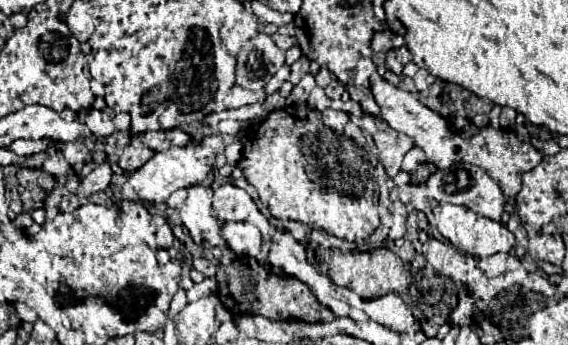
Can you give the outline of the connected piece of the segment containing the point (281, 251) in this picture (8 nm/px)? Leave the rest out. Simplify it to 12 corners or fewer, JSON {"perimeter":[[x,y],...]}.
{"perimeter":[[275,231],[267,259],[275,269],[299,277],[313,289],[319,271],[301,245]]}

